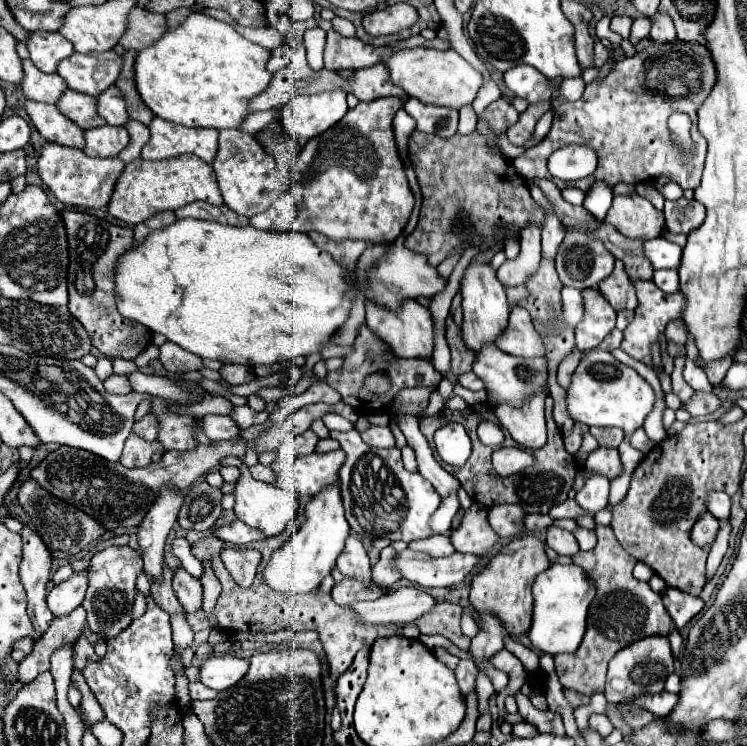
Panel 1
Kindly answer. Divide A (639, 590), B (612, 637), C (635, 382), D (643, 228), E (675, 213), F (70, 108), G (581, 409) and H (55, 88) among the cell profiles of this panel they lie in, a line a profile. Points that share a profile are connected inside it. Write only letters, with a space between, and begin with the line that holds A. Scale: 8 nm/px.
A B
C G
D
E
F
H

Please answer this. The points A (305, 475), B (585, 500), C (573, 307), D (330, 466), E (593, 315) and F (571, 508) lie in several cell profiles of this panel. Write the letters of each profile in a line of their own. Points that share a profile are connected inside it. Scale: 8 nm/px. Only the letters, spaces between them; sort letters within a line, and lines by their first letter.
A D
B
C
E
F

